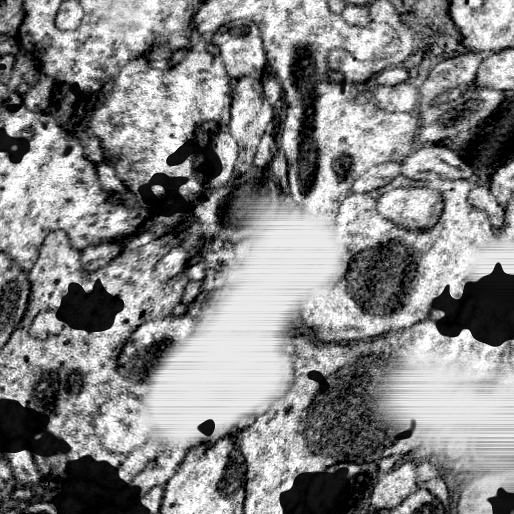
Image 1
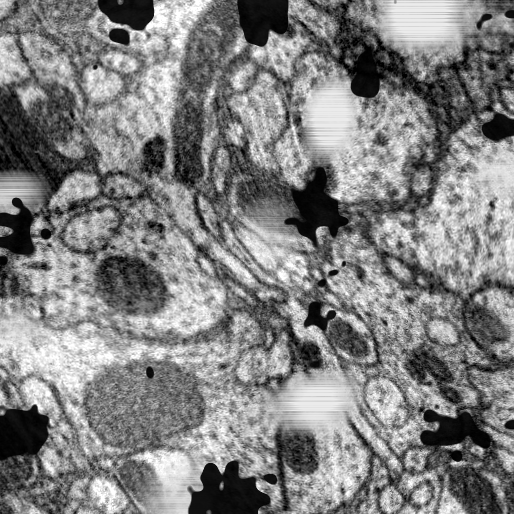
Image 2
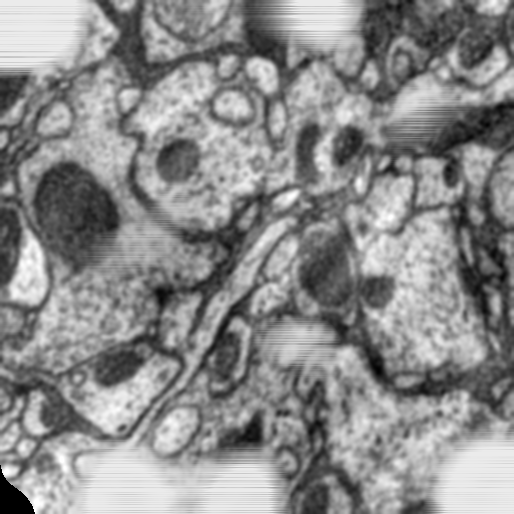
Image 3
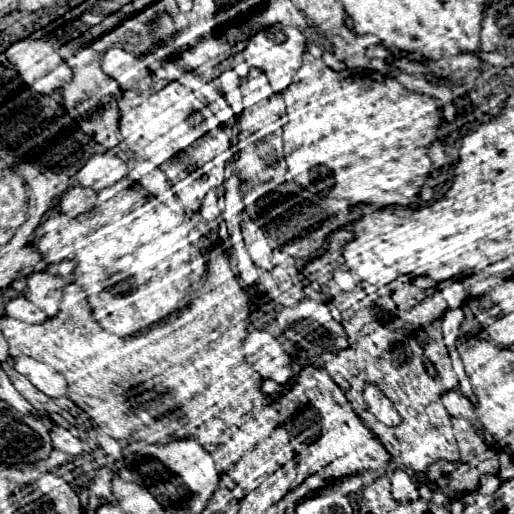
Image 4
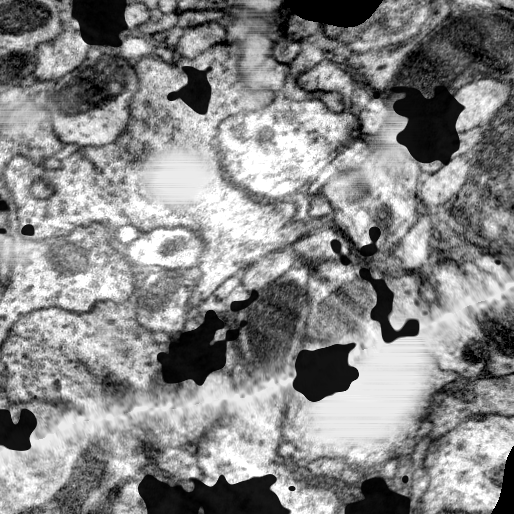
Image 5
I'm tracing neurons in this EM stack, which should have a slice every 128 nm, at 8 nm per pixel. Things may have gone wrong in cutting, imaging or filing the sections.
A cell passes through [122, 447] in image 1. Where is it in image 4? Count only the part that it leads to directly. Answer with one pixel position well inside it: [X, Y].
[382, 409]

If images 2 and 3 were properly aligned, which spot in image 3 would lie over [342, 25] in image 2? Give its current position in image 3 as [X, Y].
[485, 227]

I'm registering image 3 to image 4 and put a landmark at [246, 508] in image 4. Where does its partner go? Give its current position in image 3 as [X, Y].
[22, 340]

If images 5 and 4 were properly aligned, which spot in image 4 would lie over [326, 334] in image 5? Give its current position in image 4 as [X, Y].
[286, 162]

